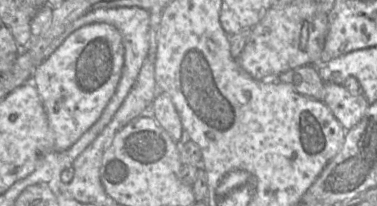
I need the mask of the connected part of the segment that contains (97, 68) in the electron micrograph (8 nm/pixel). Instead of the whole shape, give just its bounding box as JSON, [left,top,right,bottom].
[31,23,124,150]

